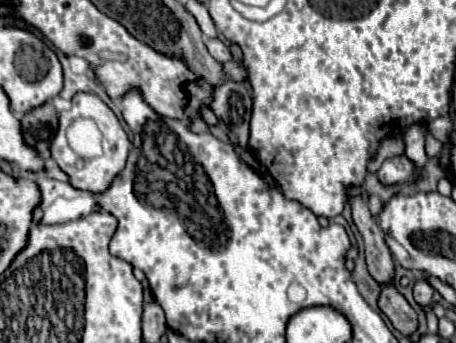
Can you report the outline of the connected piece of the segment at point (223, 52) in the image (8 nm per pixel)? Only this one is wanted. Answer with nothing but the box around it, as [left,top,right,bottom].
[205,38,231,62]

